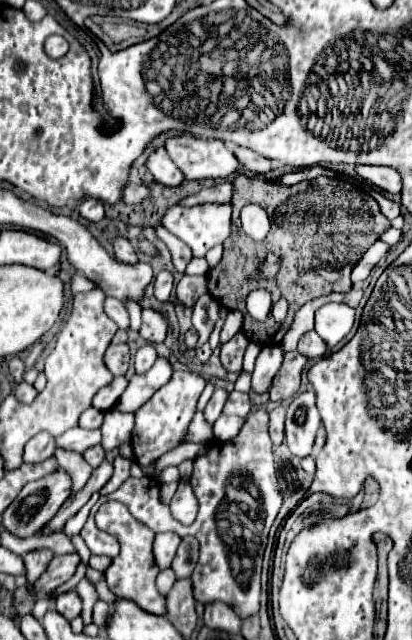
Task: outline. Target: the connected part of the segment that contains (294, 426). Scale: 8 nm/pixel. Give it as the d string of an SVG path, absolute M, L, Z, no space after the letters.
M305 391L297 395L287 409L287 423L285 423L285 437L293 455L297 457L311 455L311 447L319 425L321 417L316 407L315 393Z

